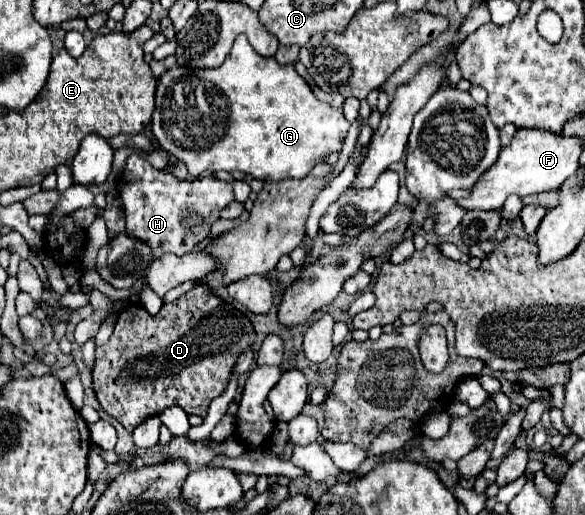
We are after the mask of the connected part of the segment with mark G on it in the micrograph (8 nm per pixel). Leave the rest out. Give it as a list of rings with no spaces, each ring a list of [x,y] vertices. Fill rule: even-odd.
[[[243,34],[235,40],[231,54],[219,68],[189,70],[173,66],[167,70],[159,80],[155,102],[153,136],[161,148],[189,168],[191,176],[225,170],[251,174],[257,180],[303,178],[315,164],[341,150],[351,126],[343,110],[315,98],[291,64],[281,66],[275,58],[259,56]],[[179,84],[183,98],[191,98],[191,106],[197,108],[195,118],[189,118],[197,124],[187,124],[189,130],[177,126],[177,118],[183,118],[187,110],[175,100],[179,98],[175,94]],[[199,128],[201,132],[197,132]]]

